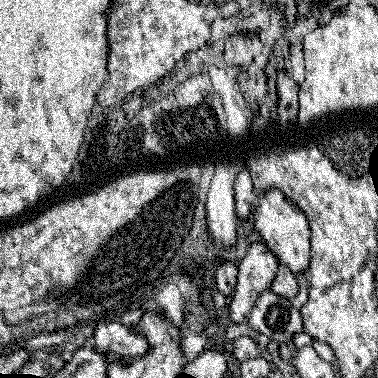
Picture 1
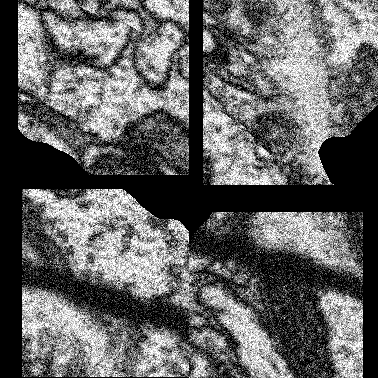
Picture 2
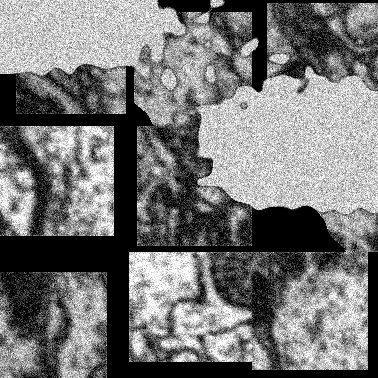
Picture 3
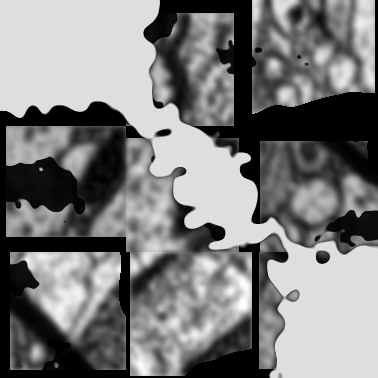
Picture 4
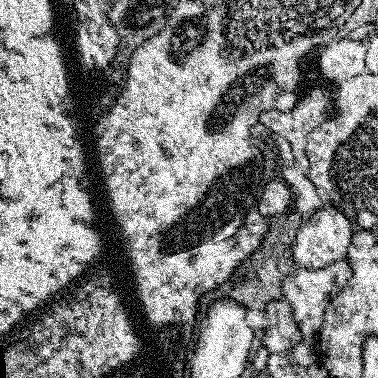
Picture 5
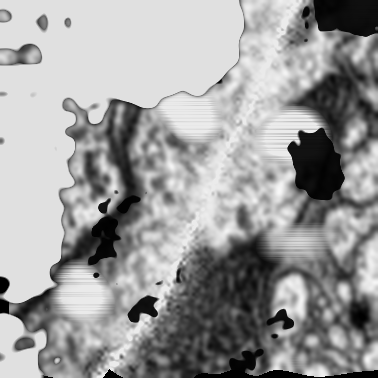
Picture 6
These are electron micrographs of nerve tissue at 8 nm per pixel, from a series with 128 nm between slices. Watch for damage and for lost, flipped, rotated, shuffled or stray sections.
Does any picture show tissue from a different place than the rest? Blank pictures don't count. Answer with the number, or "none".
none

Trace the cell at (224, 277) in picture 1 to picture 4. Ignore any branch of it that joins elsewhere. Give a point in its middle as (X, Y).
(282, 44)

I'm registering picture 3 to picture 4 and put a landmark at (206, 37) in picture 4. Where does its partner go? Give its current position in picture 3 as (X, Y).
(298, 358)

